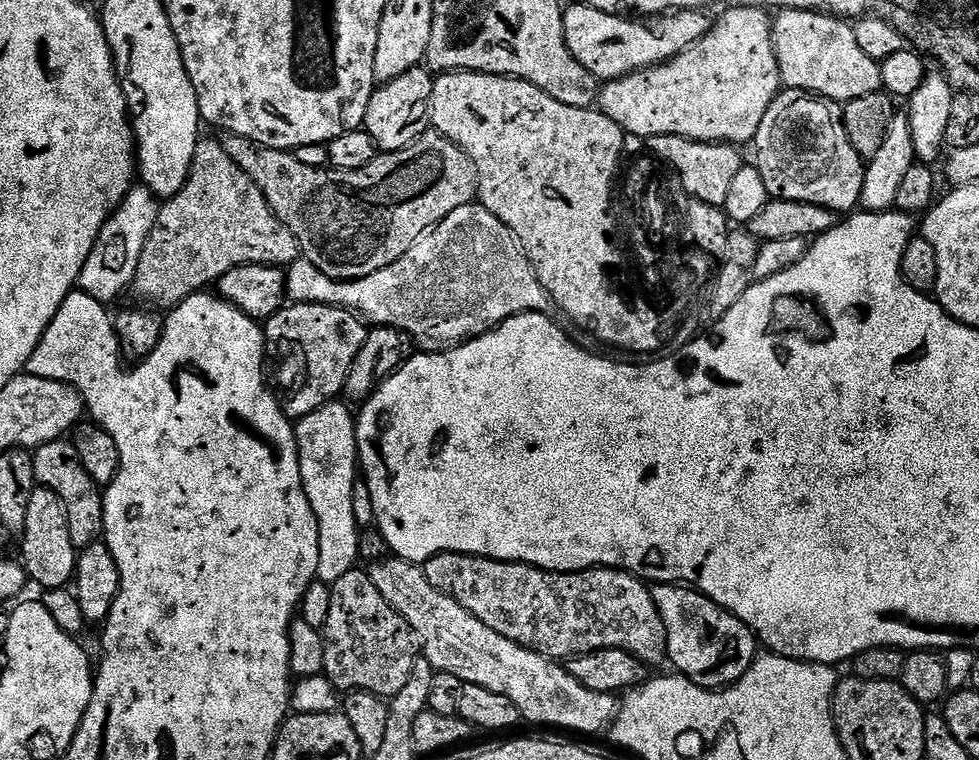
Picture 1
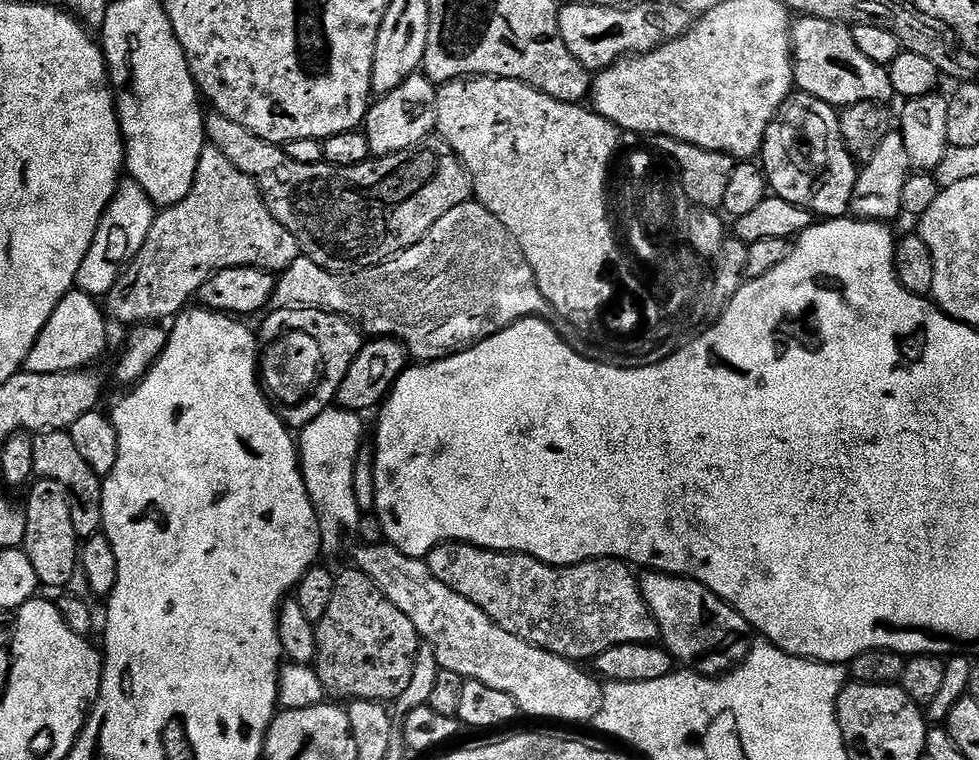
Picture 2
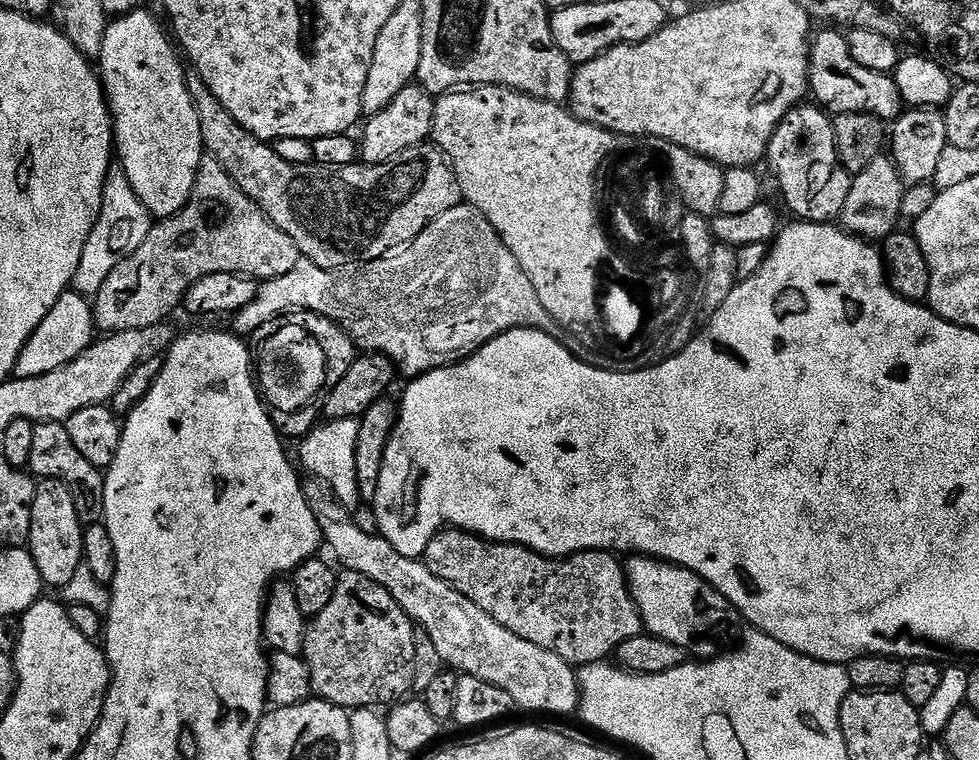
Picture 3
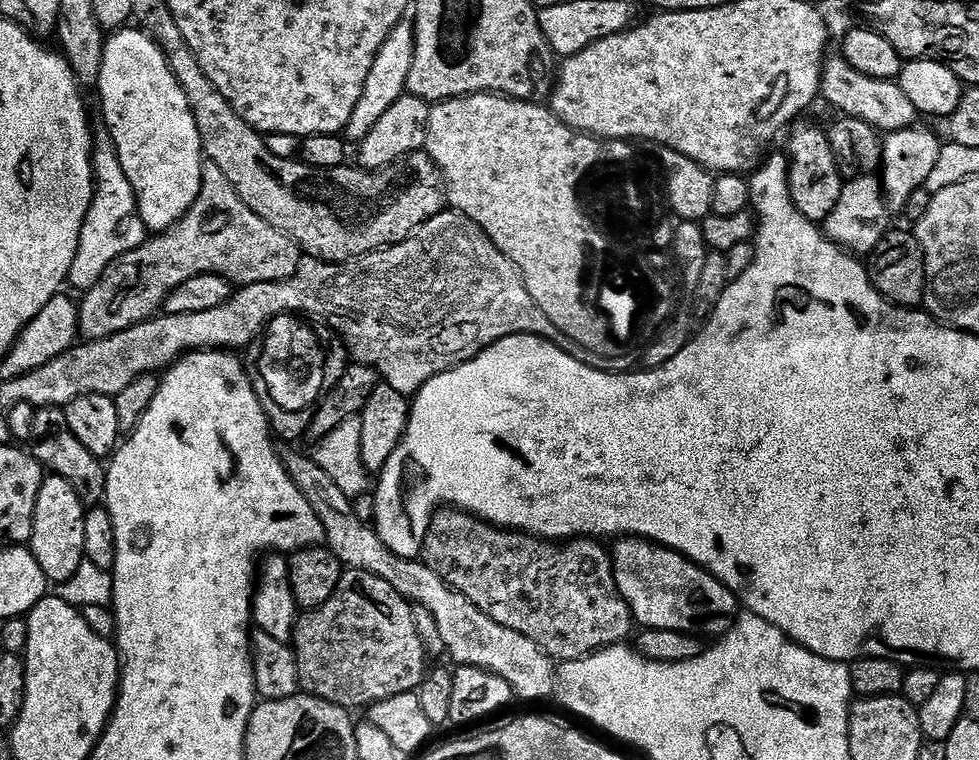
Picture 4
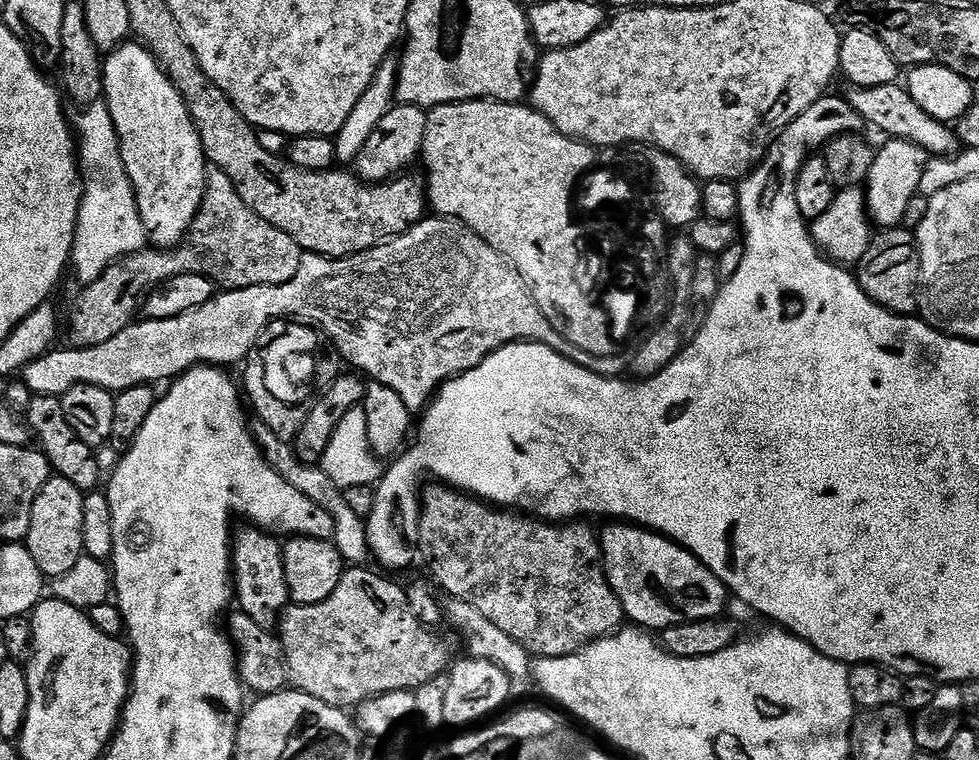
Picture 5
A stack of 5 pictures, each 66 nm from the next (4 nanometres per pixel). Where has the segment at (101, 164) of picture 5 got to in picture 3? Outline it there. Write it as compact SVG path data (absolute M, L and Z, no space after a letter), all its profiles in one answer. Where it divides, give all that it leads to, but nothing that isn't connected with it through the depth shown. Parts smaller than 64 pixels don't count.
M113 166L108 172L106 186L102 194L102 210L98 214L98 222L86 238L86 250L82 250L82 262L78 262L78 270L72 279L72 288L85 298L95 298L98 290L102 290L102 282L110 278L114 266L118 266L150 234L154 218L142 206L138 194L134 194L134 186L130 186L130 178L126 178L123 168Z

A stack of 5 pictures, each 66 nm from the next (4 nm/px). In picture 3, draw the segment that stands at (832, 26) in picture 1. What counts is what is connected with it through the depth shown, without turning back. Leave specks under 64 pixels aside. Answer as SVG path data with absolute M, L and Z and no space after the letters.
M840 30L831 31L817 31L810 44L808 82L811 95L816 95L815 103L833 117L842 114L870 114L885 122L895 121L906 108L895 79L883 72L866 70L866 66L854 62L847 35Z

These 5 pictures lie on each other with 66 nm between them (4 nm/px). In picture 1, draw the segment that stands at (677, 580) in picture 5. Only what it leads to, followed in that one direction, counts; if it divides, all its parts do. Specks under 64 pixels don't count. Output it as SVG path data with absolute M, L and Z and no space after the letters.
M652 584L651 590L658 614L662 614L662 622L668 631L668 660L676 667L673 669L705 690L719 690L737 684L757 658L755 632L695 588Z

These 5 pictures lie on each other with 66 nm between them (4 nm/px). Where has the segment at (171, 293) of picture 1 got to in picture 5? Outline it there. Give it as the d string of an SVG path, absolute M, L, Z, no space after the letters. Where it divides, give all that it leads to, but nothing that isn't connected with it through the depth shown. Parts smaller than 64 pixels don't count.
M220 168L207 169L204 178L204 197L198 214L184 235L184 243L174 248L145 247L131 256L123 256L111 264L93 284L79 290L80 297L72 308L72 321L67 321L66 332L77 348L98 346L110 342L114 334L122 334L137 319L142 301L156 285L178 274L208 276L212 283L224 290L285 284L298 274L302 250L290 234L270 226L234 190L234 182L226 178Z

